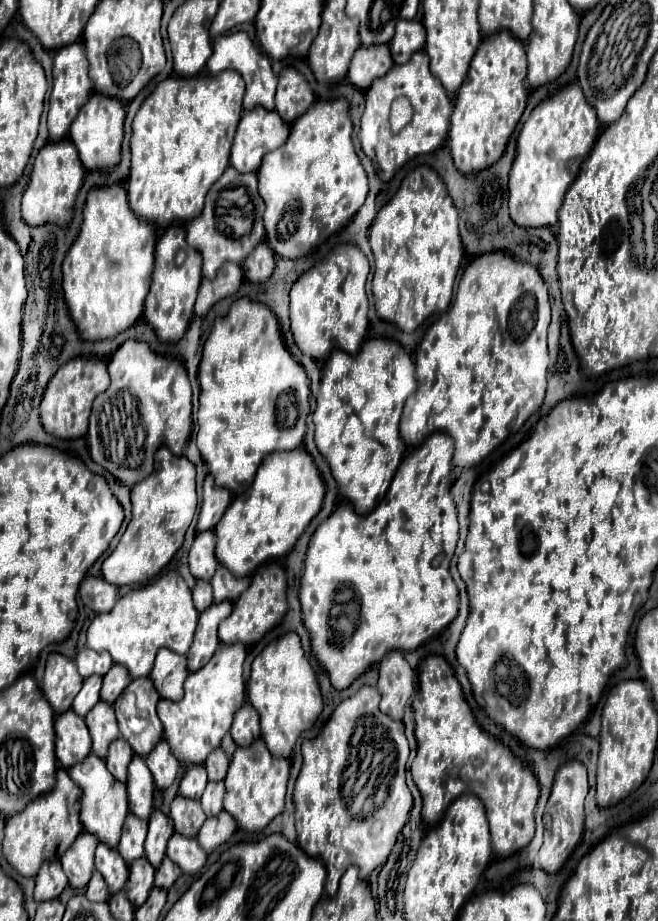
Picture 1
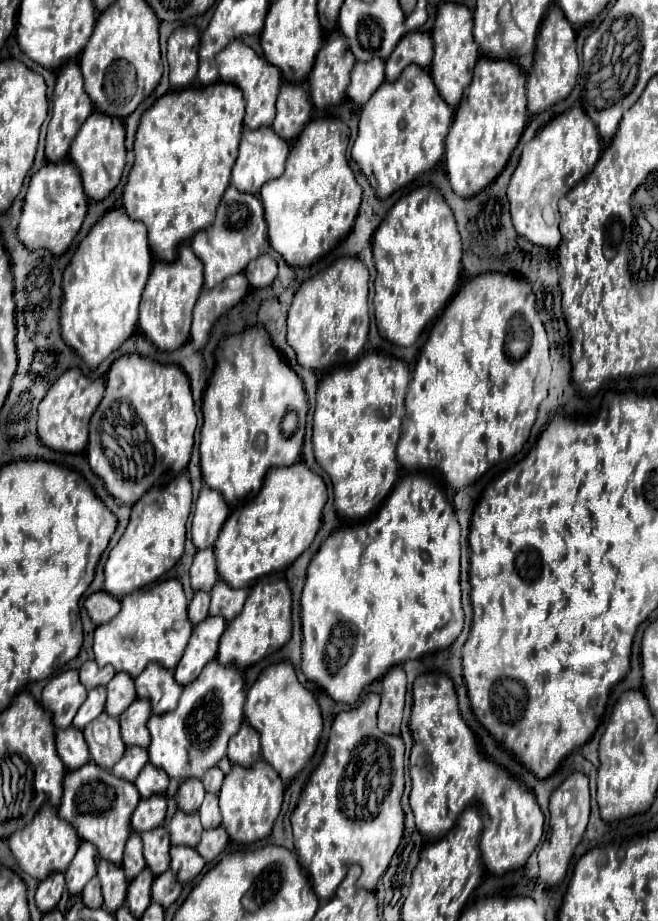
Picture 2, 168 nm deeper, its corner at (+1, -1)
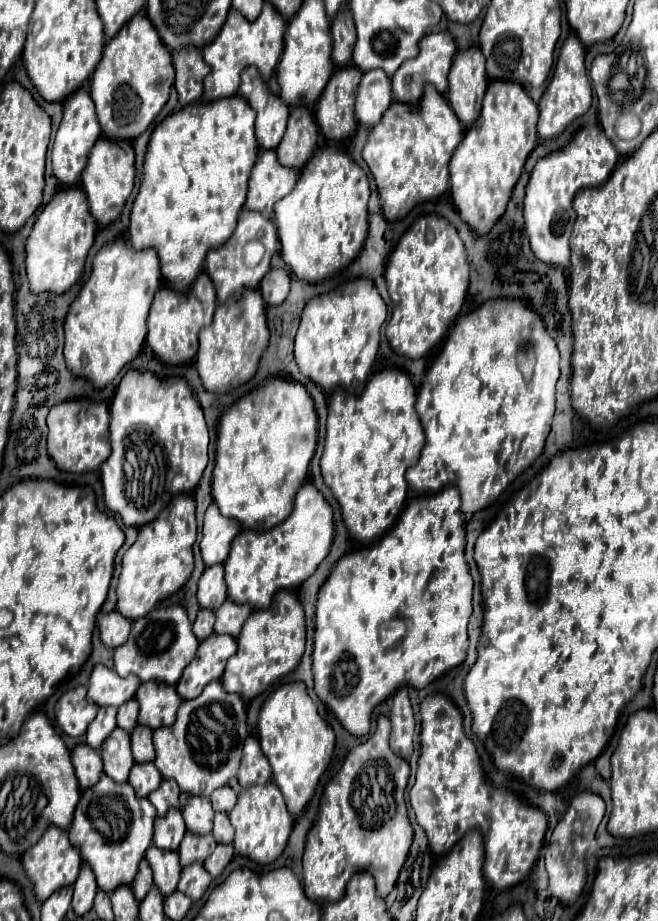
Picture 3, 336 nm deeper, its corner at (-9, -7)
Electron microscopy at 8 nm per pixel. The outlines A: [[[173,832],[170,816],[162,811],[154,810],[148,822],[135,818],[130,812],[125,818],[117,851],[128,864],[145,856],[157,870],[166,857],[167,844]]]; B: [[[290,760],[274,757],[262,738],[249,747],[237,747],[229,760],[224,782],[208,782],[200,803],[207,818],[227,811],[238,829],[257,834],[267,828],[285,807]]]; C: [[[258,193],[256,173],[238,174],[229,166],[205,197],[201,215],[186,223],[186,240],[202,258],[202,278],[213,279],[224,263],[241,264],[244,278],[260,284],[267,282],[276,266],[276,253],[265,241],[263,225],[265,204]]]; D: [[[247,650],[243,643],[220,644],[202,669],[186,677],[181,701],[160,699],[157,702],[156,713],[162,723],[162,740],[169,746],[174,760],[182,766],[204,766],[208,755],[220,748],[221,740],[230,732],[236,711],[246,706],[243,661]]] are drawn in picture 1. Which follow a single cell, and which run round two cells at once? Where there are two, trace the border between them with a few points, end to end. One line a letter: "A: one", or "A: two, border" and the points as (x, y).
A: two, border (148, 822), (143, 841), (144, 855)
B: two, border (224, 782), (224, 796), (224, 809)
C: two, border (264, 240), (253, 249), (242, 264)
D: one

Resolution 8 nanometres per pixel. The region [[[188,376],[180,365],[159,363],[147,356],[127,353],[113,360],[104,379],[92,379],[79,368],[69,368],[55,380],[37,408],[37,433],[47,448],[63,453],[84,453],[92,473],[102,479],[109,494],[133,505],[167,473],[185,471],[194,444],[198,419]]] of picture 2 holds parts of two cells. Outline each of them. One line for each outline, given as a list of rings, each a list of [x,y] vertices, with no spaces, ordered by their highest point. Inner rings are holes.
[[[127,353],[119,358],[113,360],[111,366],[107,371],[107,375],[104,377],[105,394],[102,400],[96,408],[96,411],[92,413],[90,423],[89,423],[89,440],[87,447],[85,448],[84,454],[87,457],[92,473],[102,479],[102,482],[106,485],[109,494],[114,496],[122,504],[133,505],[135,502],[140,500],[140,497],[149,490],[151,486],[157,484],[162,477],[167,473],[179,473],[180,471],[185,471],[185,468],[189,464],[191,457],[192,446],[194,444],[194,430],[196,430],[198,419],[197,415],[194,413],[194,402],[192,400],[192,391],[190,382],[188,382],[188,376],[180,365],[171,363],[169,361],[159,363],[159,361],[153,361],[147,356],[143,356],[137,353]]]
[[[69,368],[55,380],[37,408],[37,433],[47,448],[63,453],[84,453],[89,440],[89,423],[105,394],[104,379],[92,379],[79,368]]]

